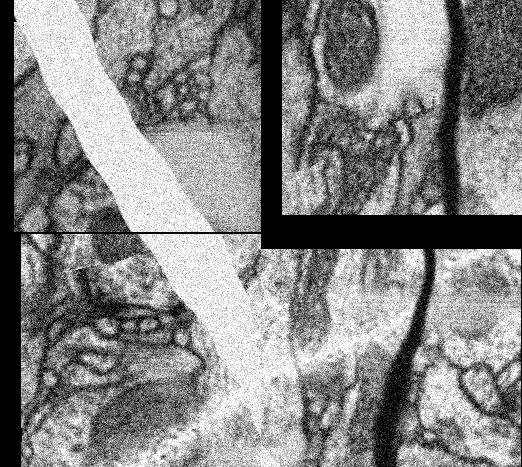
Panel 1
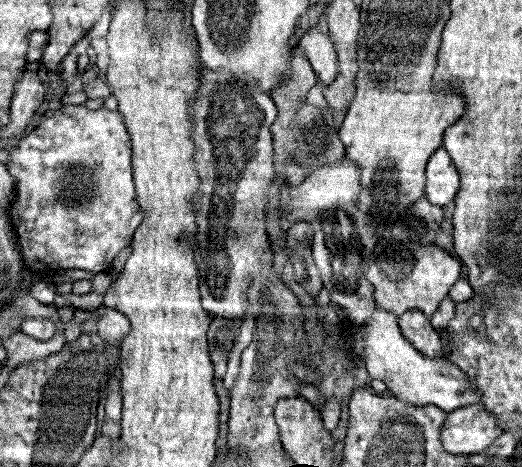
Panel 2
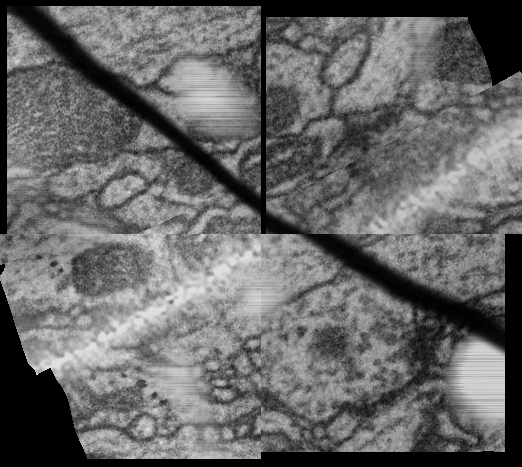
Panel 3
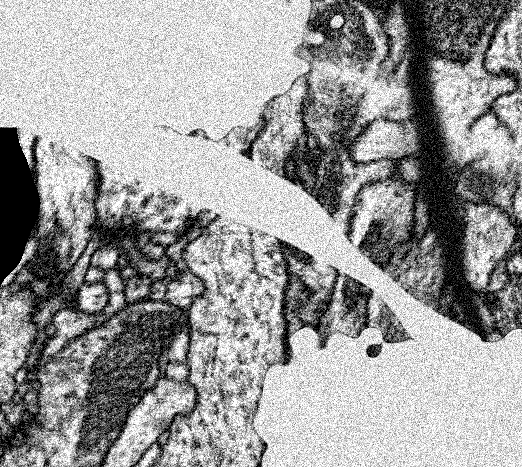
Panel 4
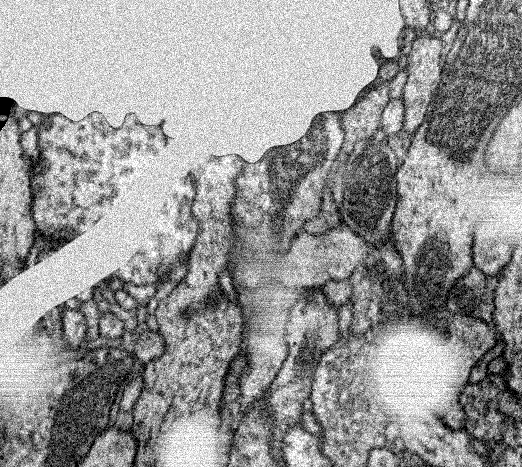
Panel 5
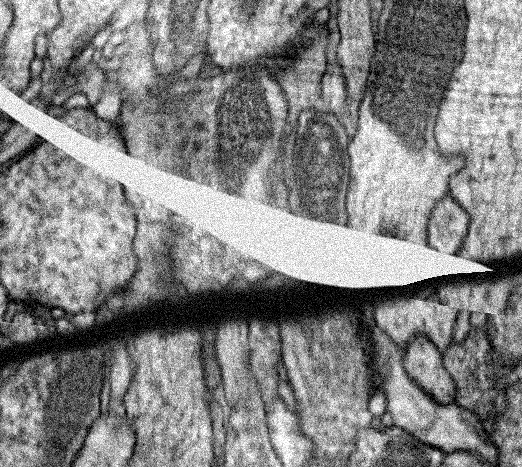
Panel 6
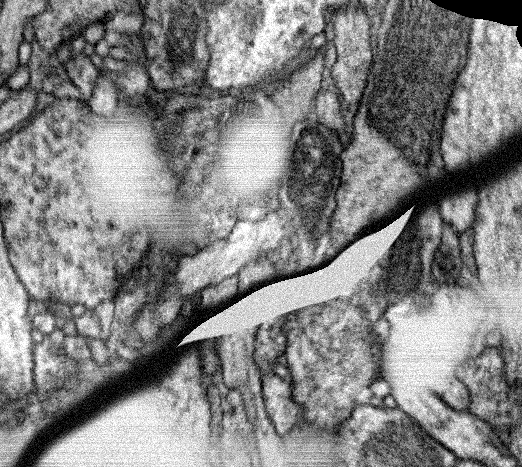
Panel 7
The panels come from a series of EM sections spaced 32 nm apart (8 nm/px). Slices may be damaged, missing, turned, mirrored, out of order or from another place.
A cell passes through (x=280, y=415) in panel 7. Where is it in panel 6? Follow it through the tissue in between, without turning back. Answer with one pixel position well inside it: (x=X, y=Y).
(x=295, y=450)

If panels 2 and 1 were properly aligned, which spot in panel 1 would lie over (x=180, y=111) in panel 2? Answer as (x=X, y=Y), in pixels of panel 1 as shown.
(x=286, y=136)

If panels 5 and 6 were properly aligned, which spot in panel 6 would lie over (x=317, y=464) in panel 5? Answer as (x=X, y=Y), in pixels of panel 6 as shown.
(x=303, y=447)

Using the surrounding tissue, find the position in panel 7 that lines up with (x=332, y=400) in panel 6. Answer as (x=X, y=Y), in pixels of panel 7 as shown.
(x=331, y=378)

